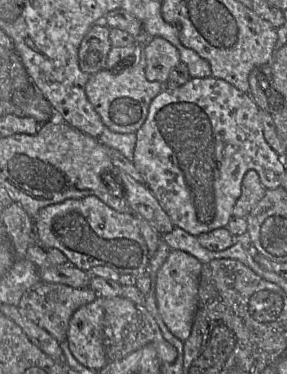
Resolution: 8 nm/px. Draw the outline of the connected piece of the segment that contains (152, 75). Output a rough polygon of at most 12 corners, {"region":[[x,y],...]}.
{"region":[[162,37],[144,46],[145,76],[165,84],[181,62],[178,49]]}

